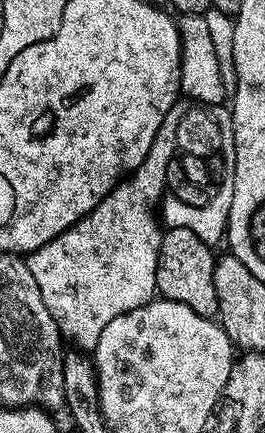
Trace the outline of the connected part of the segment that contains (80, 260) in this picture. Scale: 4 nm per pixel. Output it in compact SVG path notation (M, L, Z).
M178 99L171 110L167 110L163 122L159 122L155 142L151 142L151 150L147 150L147 158L143 158L141 165L109 191L109 195L97 203L95 210L91 210L78 224L59 234L59 238L51 238L51 242L39 246L39 250L28 253L31 278L35 278L39 294L43 294L43 306L47 306L47 310L51 310L51 314L57 319L62 337L66 341L74 340L77 343L74 345L86 354L92 353L96 348L99 334L103 334L103 326L107 326L111 318L119 318L131 310L139 310L139 306L149 303L158 295L157 263L163 235L159 209L169 186L167 166L171 166L179 152L175 130L179 130L179 121L190 107L188 99Z

